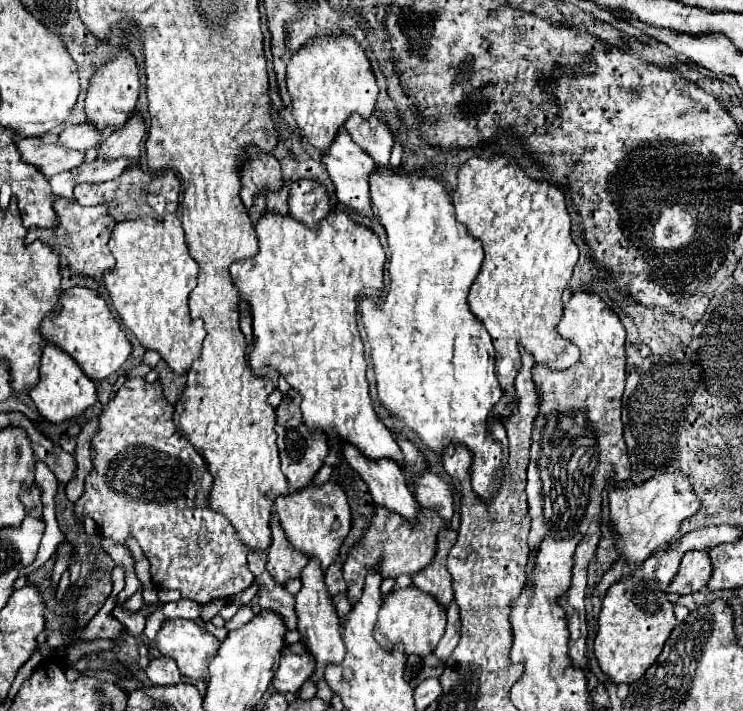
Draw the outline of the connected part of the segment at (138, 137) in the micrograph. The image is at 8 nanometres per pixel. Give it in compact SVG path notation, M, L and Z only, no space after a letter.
M140 116L130 118L122 128L116 128L102 144L98 150L96 160L118 160L126 158L136 162L140 156L140 142L144 138L144 122Z

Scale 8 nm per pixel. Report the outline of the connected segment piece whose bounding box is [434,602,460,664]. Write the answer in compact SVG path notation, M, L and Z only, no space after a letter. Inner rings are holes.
M450 602L450 606L446 608L448 612L448 624L446 624L446 632L442 636L442 640L438 642L438 648L434 650L434 656L438 658L438 662L446 662L446 658L452 654L452 650L456 648L458 640L460 640L460 616L458 616L458 606L456 602Z

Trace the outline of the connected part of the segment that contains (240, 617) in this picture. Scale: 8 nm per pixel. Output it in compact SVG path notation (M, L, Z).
M258 594L255 595L254 599L246 606L242 606L238 612L236 612L236 616L232 618L232 620L228 620L226 622L226 630L230 632L230 630L234 630L234 628L238 628L238 626L244 626L244 622L248 622L248 620L252 620L254 618L254 612L252 612L252 606L257 603Z

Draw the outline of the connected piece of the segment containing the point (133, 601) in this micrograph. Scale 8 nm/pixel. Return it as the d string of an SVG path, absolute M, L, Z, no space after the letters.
M141 587L134 596L130 596L128 600L122 604L122 608L126 610L126 612L130 612L130 614L136 614L136 612L140 612L140 608L144 608L144 600L142 596L143 587Z

